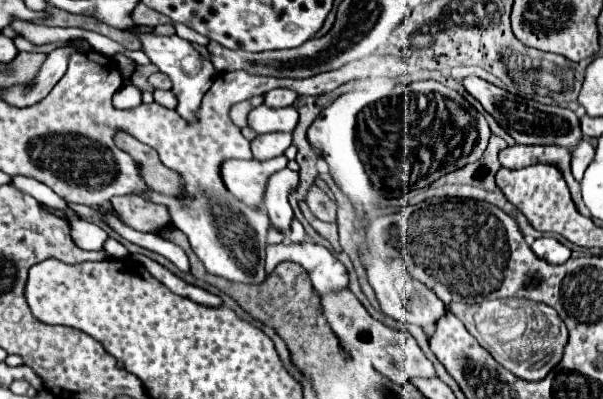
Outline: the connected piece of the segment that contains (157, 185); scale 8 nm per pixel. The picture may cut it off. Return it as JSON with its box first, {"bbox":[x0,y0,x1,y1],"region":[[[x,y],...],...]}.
{"bbox":[115,132,183,196],"region":[[[117,132],[115,136],[117,148],[133,156],[139,165],[139,173],[150,190],[165,195],[178,196],[183,192],[179,186],[179,176],[161,163],[157,152],[149,148],[147,144],[141,144],[139,140],[133,140],[133,136],[125,136],[125,132]]]}

